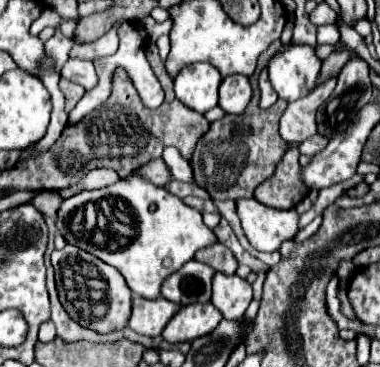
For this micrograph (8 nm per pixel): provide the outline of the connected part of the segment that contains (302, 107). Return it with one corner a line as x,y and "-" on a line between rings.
336,76
322,82
316,90
312,90
306,98
300,98
296,102
290,102
286,112
280,118
280,136
286,142
300,144
306,138
316,134
316,120
314,114
318,106
330,96
330,92
336,86

